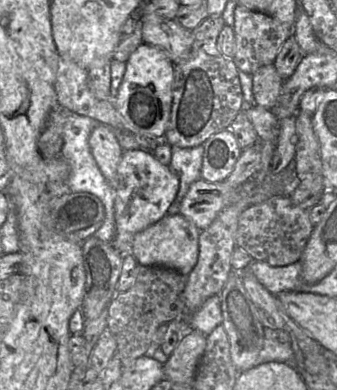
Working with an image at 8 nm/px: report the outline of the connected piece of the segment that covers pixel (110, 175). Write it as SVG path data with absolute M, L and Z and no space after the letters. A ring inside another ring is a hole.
M105 124L96 126L90 134L89 145L102 174L115 190L117 170L124 150L111 128Z

